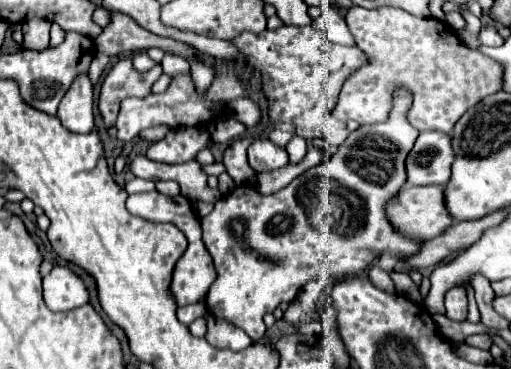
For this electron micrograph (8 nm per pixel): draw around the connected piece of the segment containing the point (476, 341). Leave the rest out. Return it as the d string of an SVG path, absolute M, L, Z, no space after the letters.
M470 335L464 339L464 343L478 347L478 349L490 349L492 347L492 337L490 335Z

